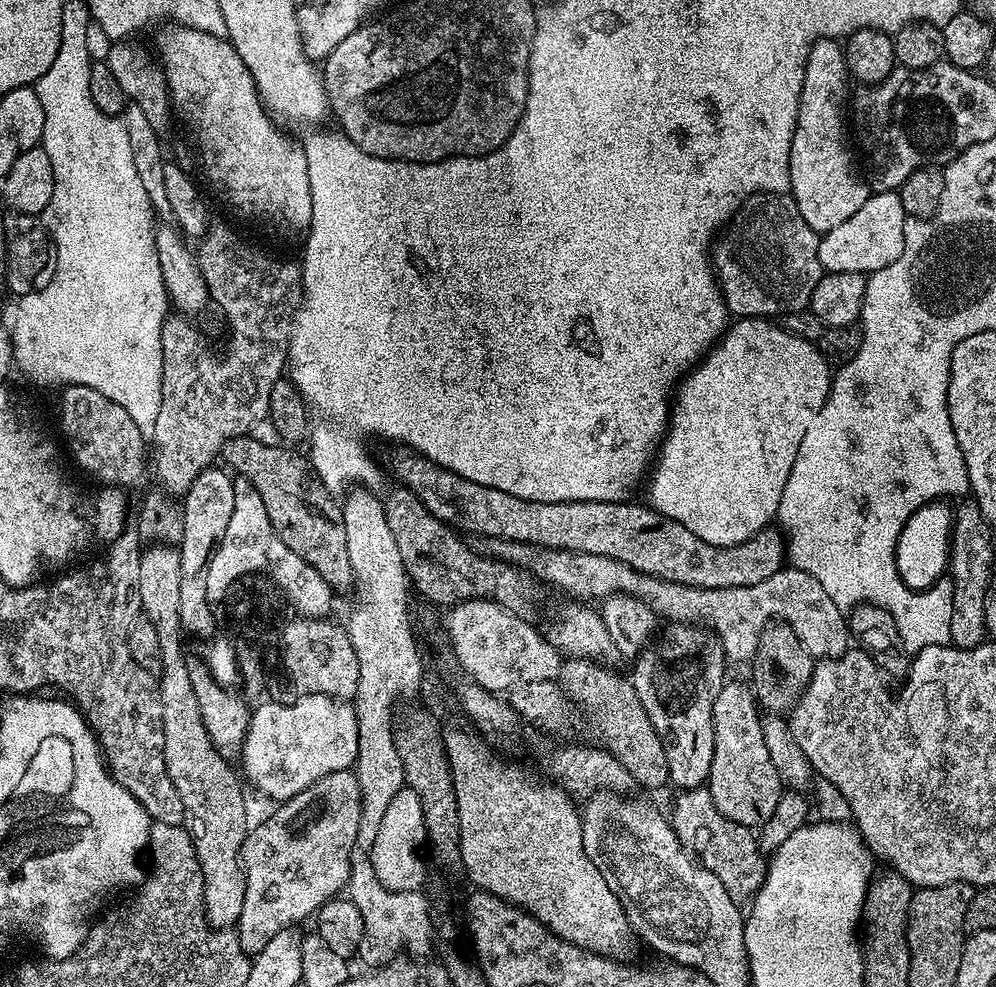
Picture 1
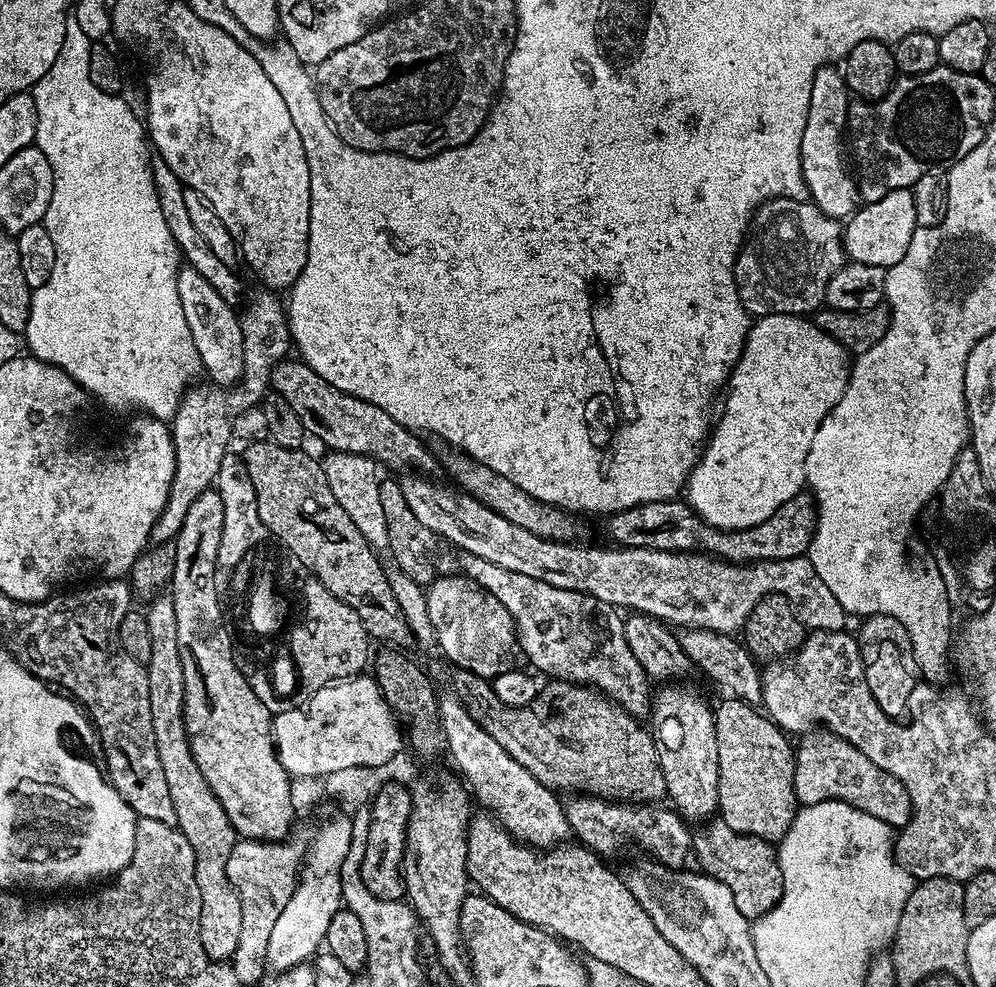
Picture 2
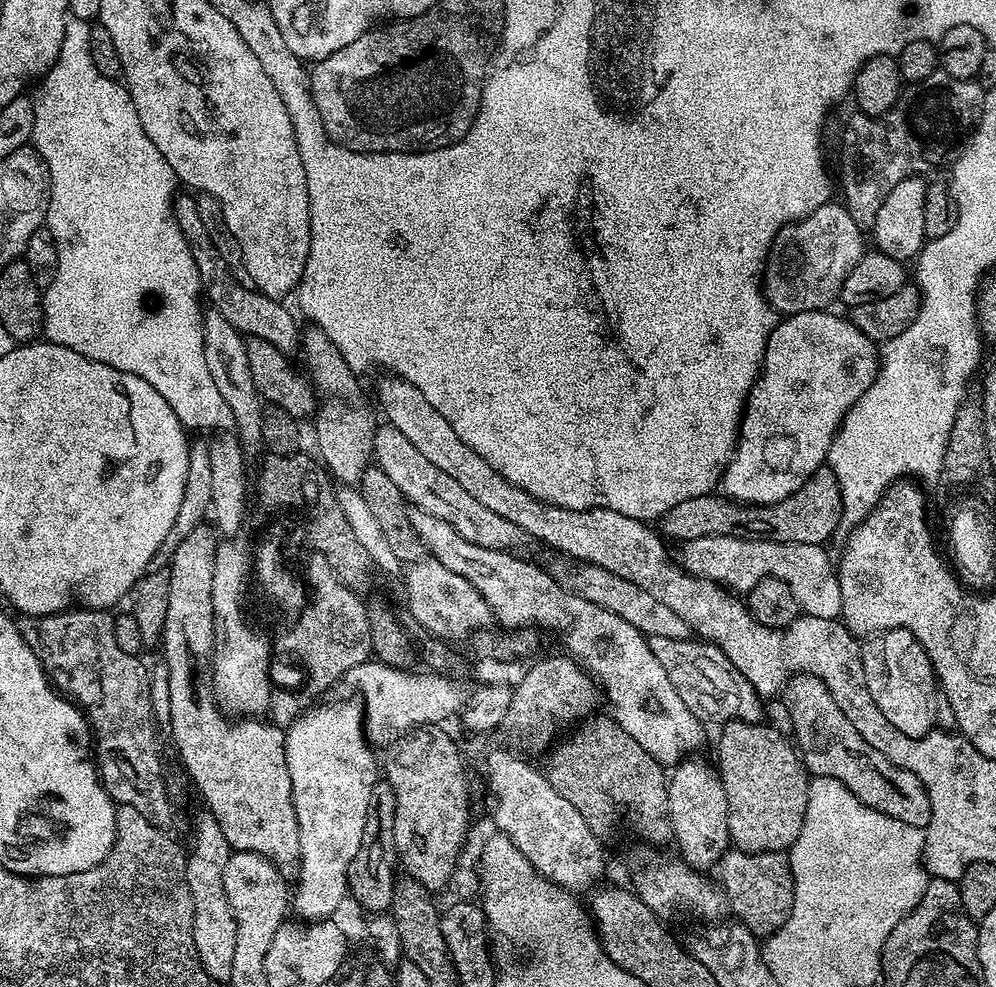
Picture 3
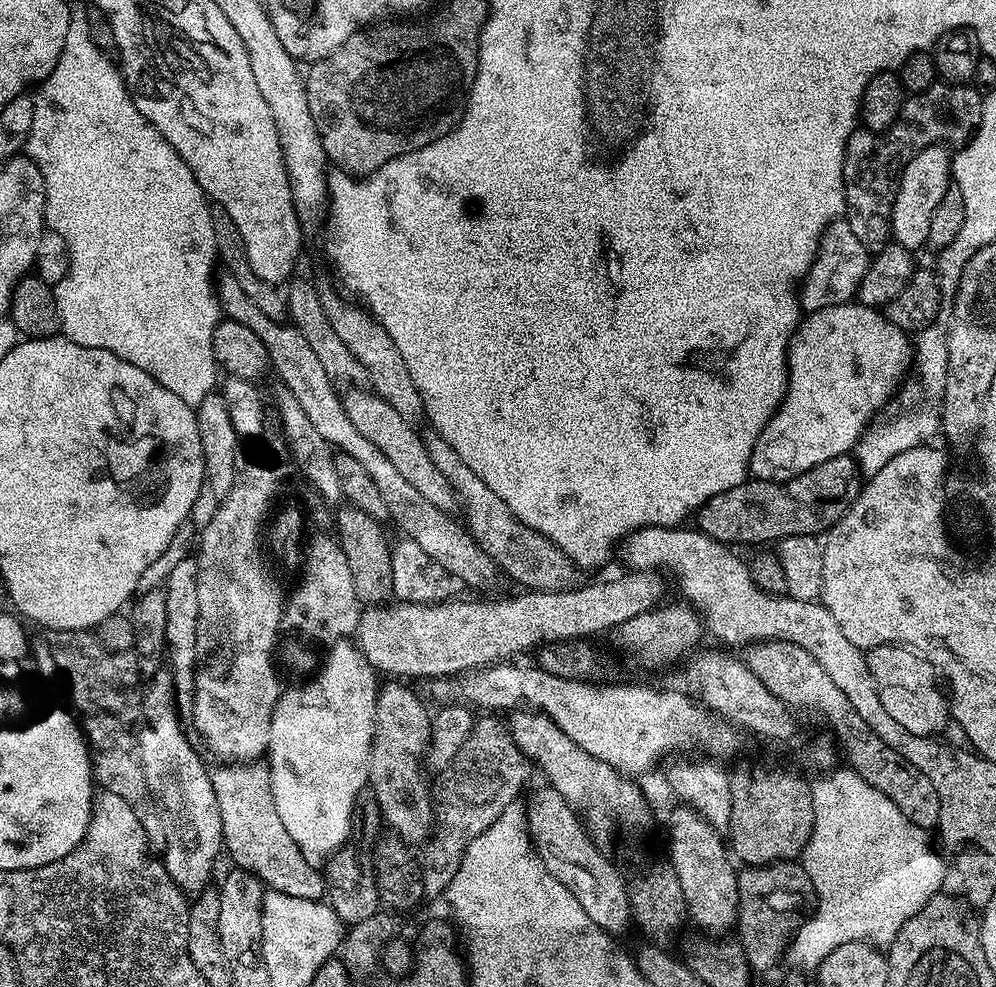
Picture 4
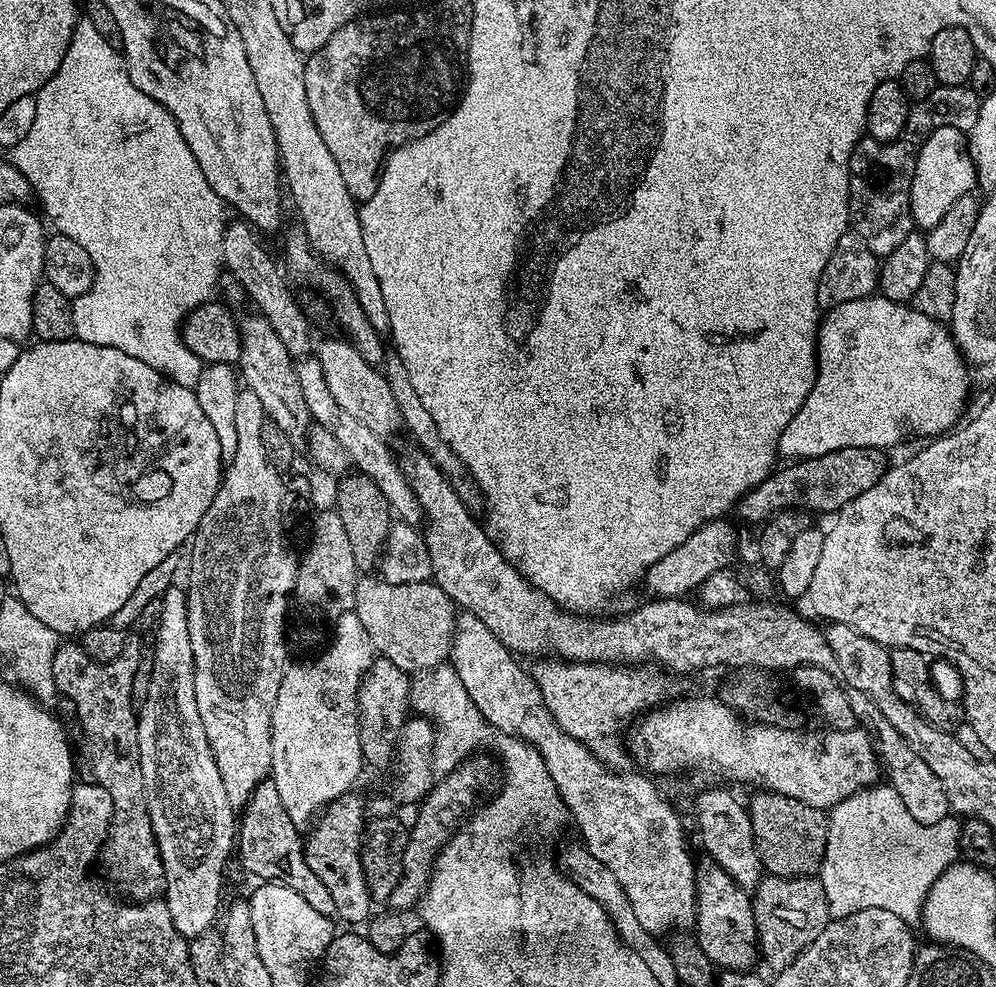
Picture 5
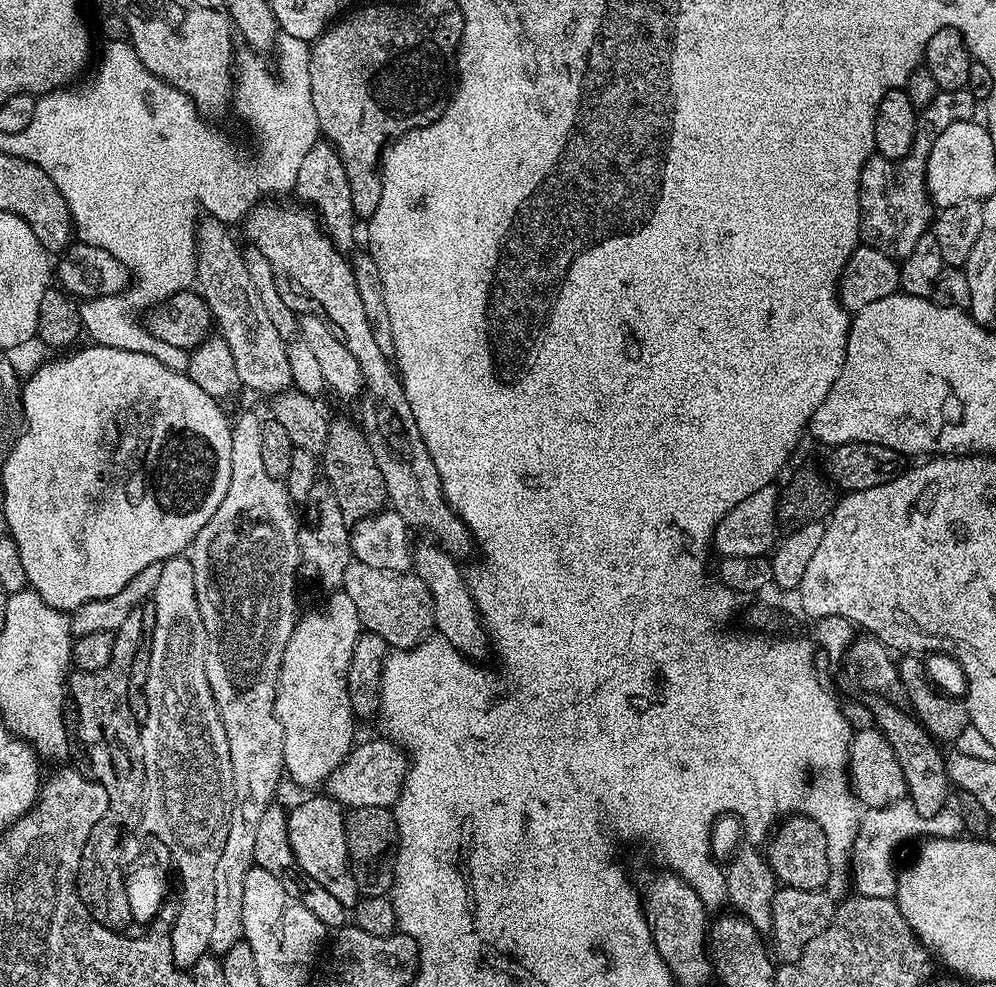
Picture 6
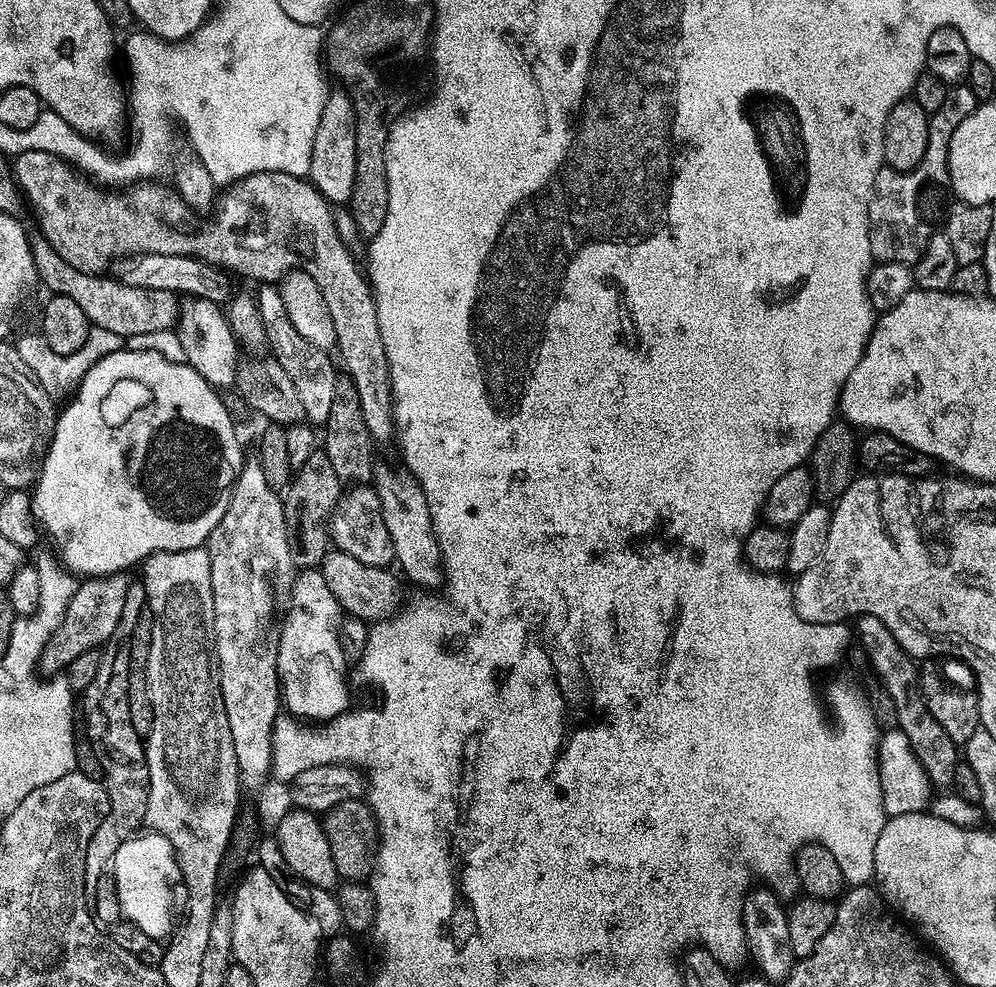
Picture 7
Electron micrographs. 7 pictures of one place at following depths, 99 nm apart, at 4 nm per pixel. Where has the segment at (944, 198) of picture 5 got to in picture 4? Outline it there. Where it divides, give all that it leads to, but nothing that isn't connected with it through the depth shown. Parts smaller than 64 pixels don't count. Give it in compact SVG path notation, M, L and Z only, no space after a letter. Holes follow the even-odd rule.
M944 146L922 150L914 158L910 158L899 175L899 184L893 198L891 239L904 248L917 250L916 248L923 249L927 245L932 211L938 206L938 202L942 202L954 171L947 150L949 151Z

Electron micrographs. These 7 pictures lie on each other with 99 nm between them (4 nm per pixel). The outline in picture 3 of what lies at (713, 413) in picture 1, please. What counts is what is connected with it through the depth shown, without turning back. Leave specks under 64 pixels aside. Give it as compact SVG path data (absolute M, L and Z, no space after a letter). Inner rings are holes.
M823 310L816 312L794 313L785 315L777 323L776 328L770 334L766 342L764 351L764 361L760 367L760 377L756 380L756 385L748 391L748 402L744 406L744 417L740 419L740 434L736 437L736 449L732 452L732 459L728 461L727 468L724 469L722 477L722 492L727 499L745 506L763 506L765 504L774 504L782 502L784 498L794 494L815 472L819 471L822 465L827 461L828 450L831 446L832 438L839 430L843 422L844 415L861 398L863 392L870 386L876 377L878 367L878 348L873 341L851 323L843 315L835 316L832 310Z

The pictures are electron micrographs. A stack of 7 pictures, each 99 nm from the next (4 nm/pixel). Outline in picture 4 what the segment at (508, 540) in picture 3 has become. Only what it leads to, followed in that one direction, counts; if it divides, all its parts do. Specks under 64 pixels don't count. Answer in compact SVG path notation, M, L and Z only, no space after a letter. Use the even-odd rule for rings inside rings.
M360 390L345 391L342 396L344 409L350 422L354 422L354 426L358 426L358 431L366 438L370 438L370 442L374 442L374 446L378 446L378 450L382 450L382 454L386 454L386 458L390 458L390 462L400 471L402 478L406 478L406 482L410 482L410 486L416 487L426 499L434 502L434 506L438 506L438 510L455 513L458 508L456 492L450 486L450 482L446 482L442 470L438 470L438 466L430 458L422 436L412 429L414 427L410 421L390 406L390 402L377 396L374 391L356 391Z

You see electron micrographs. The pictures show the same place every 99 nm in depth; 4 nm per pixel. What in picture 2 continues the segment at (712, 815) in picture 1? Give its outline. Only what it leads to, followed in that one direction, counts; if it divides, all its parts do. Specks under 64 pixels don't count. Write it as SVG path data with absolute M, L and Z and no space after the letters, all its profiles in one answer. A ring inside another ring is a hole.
M719 818L705 823L701 828L704 829L697 831L692 837L694 860L699 871L722 882L722 886L726 886L726 890L734 894L734 906L742 910L749 922L769 912L782 898L784 885L777 849L762 838L730 830L730 826L726 826L726 822Z

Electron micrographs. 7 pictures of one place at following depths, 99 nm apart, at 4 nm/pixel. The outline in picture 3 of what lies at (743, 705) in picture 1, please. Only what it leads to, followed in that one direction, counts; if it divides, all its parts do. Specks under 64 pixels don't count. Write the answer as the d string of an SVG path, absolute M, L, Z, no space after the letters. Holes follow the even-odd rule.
M730 720L723 725L715 763L726 790L731 843L741 852L787 853L806 818L810 773L793 741L764 723Z

